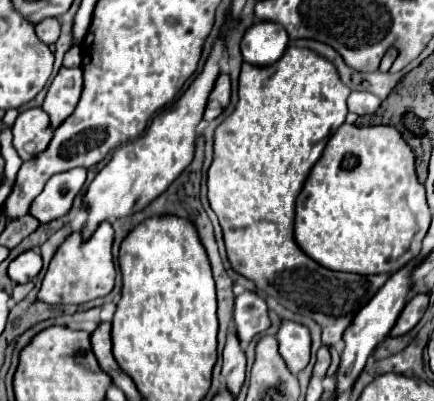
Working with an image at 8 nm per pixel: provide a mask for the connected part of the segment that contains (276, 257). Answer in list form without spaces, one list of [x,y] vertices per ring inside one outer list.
[[[286,47],[282,59],[272,65],[256,67],[242,63],[238,103],[214,131],[214,159],[208,169],[208,201],[212,211],[218,215],[232,269],[254,281],[258,289],[274,297],[286,309],[312,317],[324,331],[324,345],[338,343],[348,323],[352,323],[352,315],[356,315],[356,311],[388,281],[386,273],[356,275],[322,269],[294,241],[296,195],[300,193],[310,169],[320,159],[328,139],[344,123],[348,95],[350,89],[338,77],[336,67],[322,55],[304,47]]]

